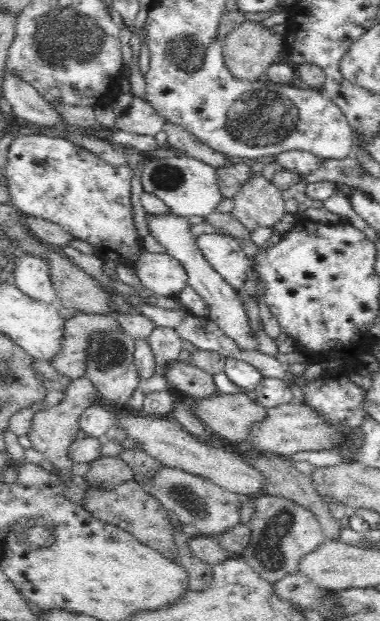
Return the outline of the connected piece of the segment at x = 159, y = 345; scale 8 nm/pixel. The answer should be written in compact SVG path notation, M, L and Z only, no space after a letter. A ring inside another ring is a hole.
M156 326L152 330L152 334L148 336L148 342L150 342L150 348L154 350L154 356L156 356L158 374L166 376L166 364L176 362L180 350L182 350L182 342L184 342L182 336L174 328Z

